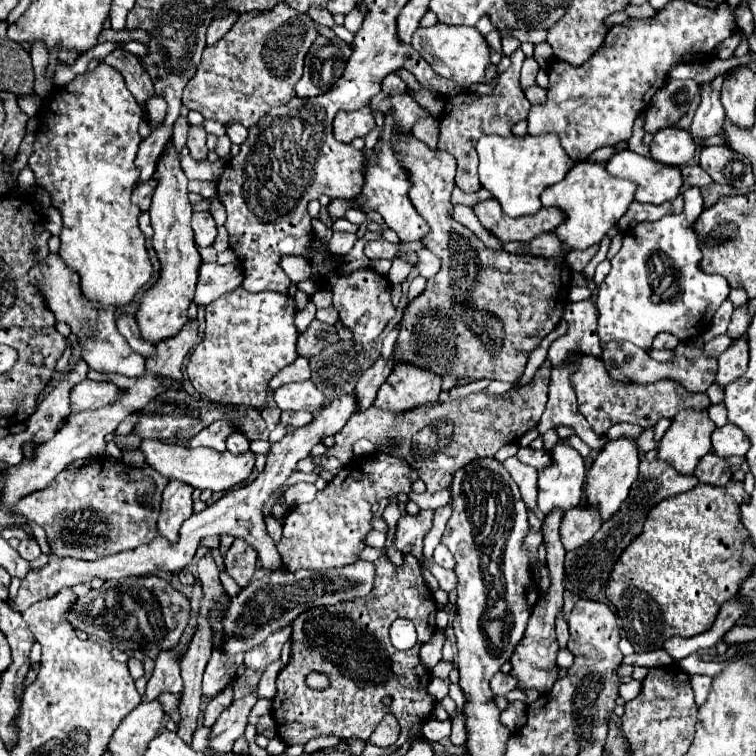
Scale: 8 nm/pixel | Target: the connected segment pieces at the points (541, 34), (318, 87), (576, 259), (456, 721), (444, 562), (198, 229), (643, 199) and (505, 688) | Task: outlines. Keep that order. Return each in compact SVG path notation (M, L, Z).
M514 29L514 31L502 31L500 35L504 37L508 33L514 35L514 37L518 37L520 43L532 43L532 45L536 45L536 43L546 41L546 31L520 31L520 29Z
M318 37L304 57L304 75L296 83L296 95L308 99L332 89L350 53L350 47L342 39Z
M598 245L590 247L586 251L570 251L566 255L566 261L568 261L568 265L570 265L572 271L582 271L590 263L590 259L596 255L596 251L598 251Z
M458 711L456 717L452 717L452 735L450 735L450 741L454 745L464 745L466 743L466 737L468 737L466 717L464 717L462 711Z
M442 543L434 549L434 561L436 561L440 567L446 567L446 569L452 569L452 567L454 567L454 557L452 557L452 553L448 551L448 547L442 545Z
M198 211L192 217L192 229L194 229L194 239L198 247L212 245L216 239L216 223L210 215L210 211Z
M630 149L614 153L606 161L606 171L614 177L624 177L634 181L638 185L634 199L640 203L660 205L664 201L674 199L682 187L682 177L678 167L662 165Z
M500 671L490 681L490 689L492 689L494 695L508 695L516 687L518 687L516 679L510 677L510 675L506 675L506 673L500 673Z

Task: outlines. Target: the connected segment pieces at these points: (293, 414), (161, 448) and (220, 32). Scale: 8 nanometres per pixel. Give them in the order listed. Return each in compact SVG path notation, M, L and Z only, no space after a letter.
M282 411L282 423L284 423L284 427L292 433L292 431L296 431L298 427L304 427L304 425L308 425L308 421L312 421L312 413L308 413L308 411Z
M142 439L140 447L138 447L144 457L146 463L156 469L158 473L162 473L168 479L178 479L184 481L188 485L192 485L194 489L212 489L212 491L228 491L232 487L236 487L238 483L246 481L248 475L254 469L254 453L244 453L244 455L232 455L230 451L214 451L208 447L196 447L196 449L188 449L184 445L168 445L164 441L158 439Z
M222 17L222 19L214 19L208 27L208 45L214 45L216 41L220 41L228 29L234 25L236 17Z

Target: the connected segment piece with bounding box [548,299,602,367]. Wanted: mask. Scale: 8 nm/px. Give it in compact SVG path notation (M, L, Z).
M590 299L578 301L578 303L568 303L564 309L564 319L568 321L570 329L566 335L558 337L548 349L548 359L550 359L552 367L564 363L566 353L570 353L570 351L582 351L582 353L600 357L602 345L600 345L600 337L596 333L596 325L598 325L596 305Z

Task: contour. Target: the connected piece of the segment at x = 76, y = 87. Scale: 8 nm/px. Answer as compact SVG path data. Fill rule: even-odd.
M102 61L94 71L78 75L72 83L52 95L52 101L42 111L34 153L28 161L30 169L36 173L36 183L52 195L52 205L62 213L64 227L60 233L60 257L80 275L82 293L100 307L112 305L124 309L154 271L144 245L146 237L138 227L140 209L130 201L132 187L138 179L134 157L140 143L138 125L142 119L142 107L124 85L120 73Z

